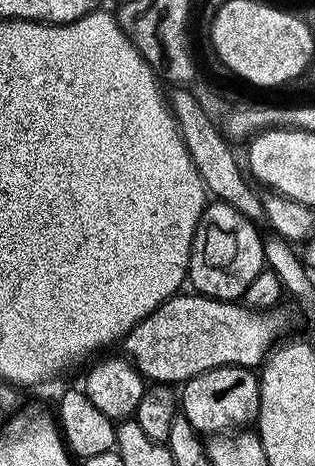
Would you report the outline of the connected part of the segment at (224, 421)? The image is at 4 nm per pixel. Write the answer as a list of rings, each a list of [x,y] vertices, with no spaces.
[[[246,366],[210,368],[178,390],[178,410],[182,417],[201,435],[223,435],[255,423],[260,416],[260,380],[255,369]]]

